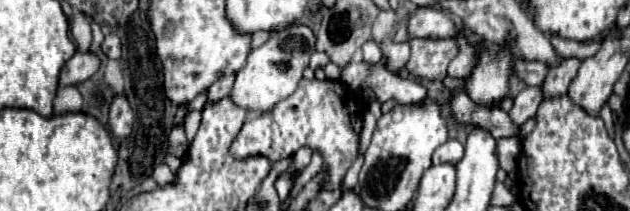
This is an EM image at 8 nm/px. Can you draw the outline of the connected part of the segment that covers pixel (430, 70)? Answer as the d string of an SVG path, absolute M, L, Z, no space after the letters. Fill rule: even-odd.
M415 38L409 40L411 58L407 70L417 78L443 80L447 76L449 62L457 56L455 40L433 40L433 38Z

